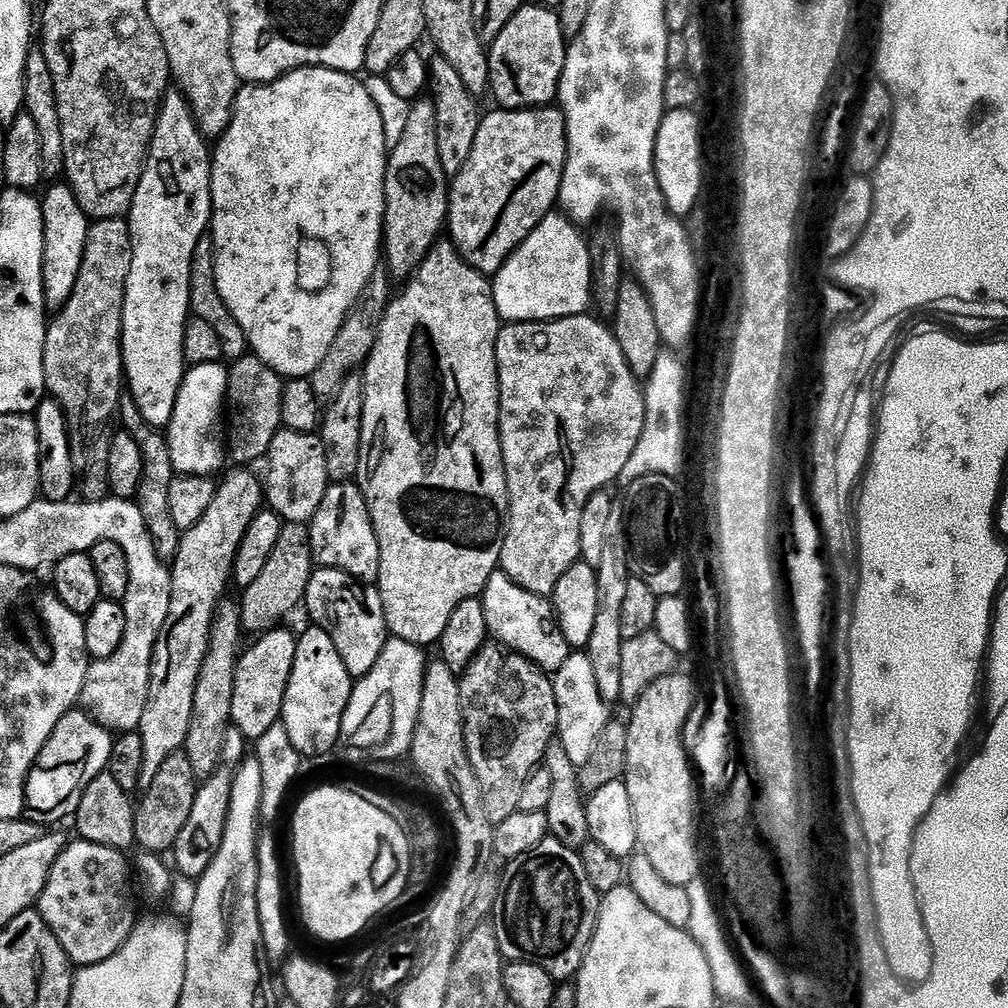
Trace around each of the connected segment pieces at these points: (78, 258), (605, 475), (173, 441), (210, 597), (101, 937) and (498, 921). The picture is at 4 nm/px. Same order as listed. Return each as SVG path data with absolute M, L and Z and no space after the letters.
M56 182L45 196L42 196L40 209L44 219L44 307L59 310L74 294L74 282L78 282L78 270L82 270L82 258L86 250L86 238L90 227L90 218L78 206L76 196L67 183Z
M592 314L530 324L505 323L496 343L496 373L500 383L500 445L508 487L508 514L500 546L500 568L518 586L548 598L551 597L554 586L558 586L558 578L562 578L562 574L566 574L566 570L570 570L570 566L581 559L580 522L586 501L593 493L607 489L612 486L608 484L615 485L619 481L622 466L626 466L630 454L634 452L634 446L638 444L638 438L644 429L644 393L641 383L630 370L611 327Z
M223 363L194 364L184 373L184 381L174 402L172 421L166 435L170 446L170 462L182 476L211 477L226 464L226 444L222 439L222 417L228 399L228 368Z
M240 466L232 472L223 481L219 481L214 498L210 502L210 506L206 509L206 514L202 514L202 518L198 518L198 522L189 532L183 533L178 546L178 554L175 560L171 561L170 571L172 573L172 593L170 594L170 614L166 614L166 622L162 626L162 630L158 634L158 642L154 646L154 654L152 655L152 669L150 670L150 686L148 687L148 697L146 698L146 710L142 710L142 722L139 726L139 734L142 738L142 778L141 785L147 786L150 782L154 782L154 774L158 774L158 769L162 766L162 762L166 762L166 758L170 758L170 754L181 751L186 742L186 734L190 734L190 718L194 714L194 686L198 686L198 674L202 670L202 662L206 658L206 650L210 642L210 634L212 633L212 621L216 619L217 611L225 599L224 591L230 588L232 578L232 563L238 554L238 546L242 546L242 534L246 534L246 529L250 527L250 522L254 522L254 518L262 510L265 503L264 485L259 475L255 476L252 470L247 467Z
M79 838L73 839L61 852L50 870L50 878L46 878L46 886L38 901L40 916L50 926L54 938L66 950L69 961L76 966L87 966L106 962L130 938L136 928L136 900L132 897L132 872L128 869L128 856L123 852L91 844Z
M547 838L538 842L529 852L514 857L503 866L505 868L500 876L498 898L490 917L490 923L496 927L498 934L500 953L508 962L542 966L542 970L546 970L546 974L550 974L557 982L571 981L579 972L588 952L596 929L596 920L600 916L602 899L601 893L596 892L594 886L590 886L590 878L586 878L586 869L582 866L579 851Z

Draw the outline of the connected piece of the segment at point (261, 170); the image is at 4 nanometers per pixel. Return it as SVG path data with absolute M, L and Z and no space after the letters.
M296 68L293 72L287 72L285 76L280 76L276 80L271 80L268 84L253 84L244 86L236 93L236 103L232 105L232 121L229 122L227 130L223 136L215 141L214 151L211 153L212 158L212 219L210 221L210 239L212 242L212 250L216 257L216 285L218 286L218 294L222 294L222 302L226 302L226 306L230 310L230 314L238 322L238 326L242 326L242 330L248 339L248 347L262 362L266 362L266 366L270 366L282 378L308 378L312 372L318 369L322 360L326 357L326 352L334 343L334 338L338 335L338 330L342 327L343 322L349 316L349 313L357 306L357 300L365 290L366 286L377 275L379 265L382 260L382 241L384 239L384 175L386 174L386 166L388 165L389 146L384 137L384 123L382 122L382 114L380 107L374 102L374 98L370 98L368 93L368 85L363 79L357 78L355 75L347 72L335 72L329 68Z

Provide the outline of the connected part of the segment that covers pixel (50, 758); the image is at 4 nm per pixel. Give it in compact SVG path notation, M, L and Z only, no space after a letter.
M73 710L65 714L58 726L50 734L46 746L38 754L36 763L28 771L28 781L24 787L24 798L26 808L31 813L30 819L45 826L52 826L55 820L64 820L75 817L78 802L82 802L82 794L98 774L102 774L110 762L110 750L112 749L113 733L108 729L100 727L87 712L83 710Z

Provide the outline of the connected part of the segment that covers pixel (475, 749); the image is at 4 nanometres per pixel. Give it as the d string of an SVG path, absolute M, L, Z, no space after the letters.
M495 642L484 645L484 649L473 658L471 666L464 669L459 681L466 750L470 766L478 778L482 794L480 805L486 810L486 818L490 818L495 826L519 812L522 788L532 773L541 767L546 750L557 735L558 704L555 701L553 681L525 656Z

